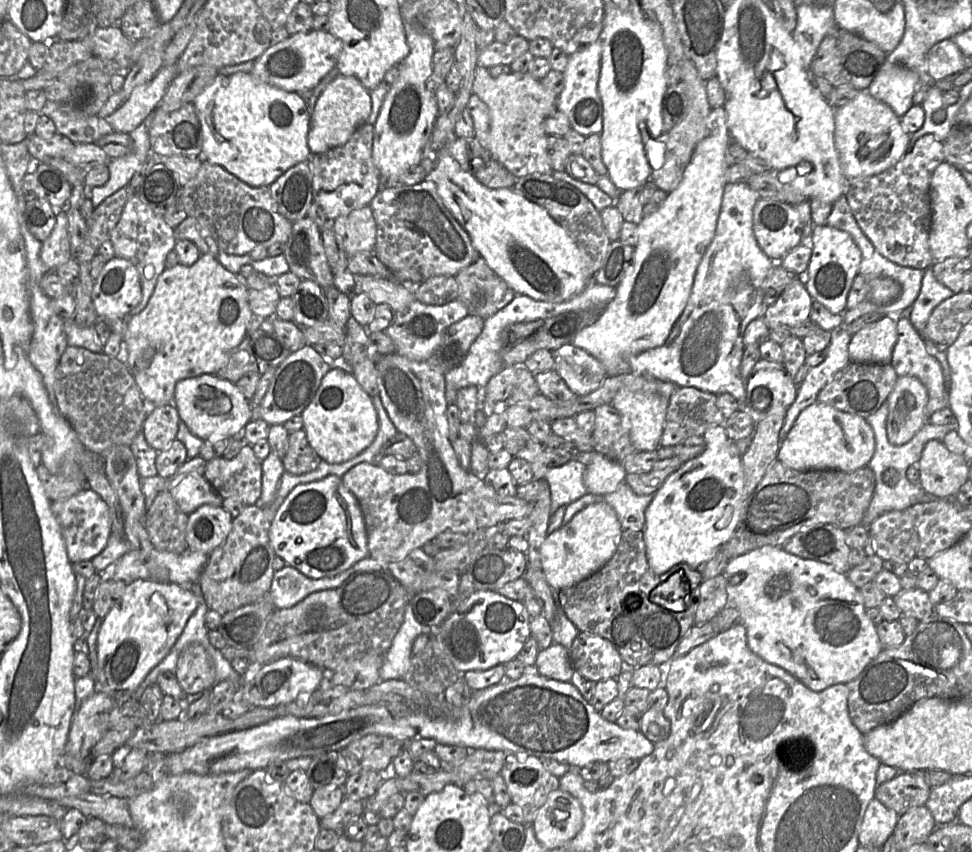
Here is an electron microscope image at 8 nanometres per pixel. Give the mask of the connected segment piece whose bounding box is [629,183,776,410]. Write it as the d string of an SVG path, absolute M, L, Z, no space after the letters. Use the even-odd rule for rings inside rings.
M726 183L724 187L721 210L717 221L715 236L711 241L710 245L707 247L705 254L700 262L691 291L691 295L687 302L685 309L680 315L679 319L672 328L669 337L666 342L659 347L643 351L641 353L635 354L629 358L630 373L634 374L649 374L655 378L663 381L668 381L674 383L677 387L693 387L704 392L709 392L715 395L720 395L723 393L731 394L739 403L740 410L744 406L745 401L745 380L741 376L741 361L744 352L744 333L748 324L758 318L763 316L763 311L765 309L764 304L764 288L765 282L770 275L773 268L776 266L776 262L771 260L760 248L753 233L753 208L760 196L757 192L750 188L747 183Z

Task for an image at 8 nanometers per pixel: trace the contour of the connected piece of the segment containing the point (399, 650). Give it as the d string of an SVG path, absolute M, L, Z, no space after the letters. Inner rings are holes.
M408 603L403 622L391 647L384 655L380 668L380 681L403 679L411 664L412 645L415 638L421 634L430 634L431 629L433 628L423 625L415 619L413 609Z

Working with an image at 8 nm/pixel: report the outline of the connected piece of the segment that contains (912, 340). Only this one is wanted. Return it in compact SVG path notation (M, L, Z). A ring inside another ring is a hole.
M901 317L897 321L898 338L893 348L890 364L898 377L912 376L918 378L926 387L929 400L926 406L928 417L937 410L948 407L949 394L945 387L944 375L939 361L927 352L925 342L910 320Z

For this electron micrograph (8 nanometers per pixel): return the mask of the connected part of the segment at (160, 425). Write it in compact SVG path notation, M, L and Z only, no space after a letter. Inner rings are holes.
M173 404L151 406L142 434L147 443L159 452L176 439L180 421L178 410Z

